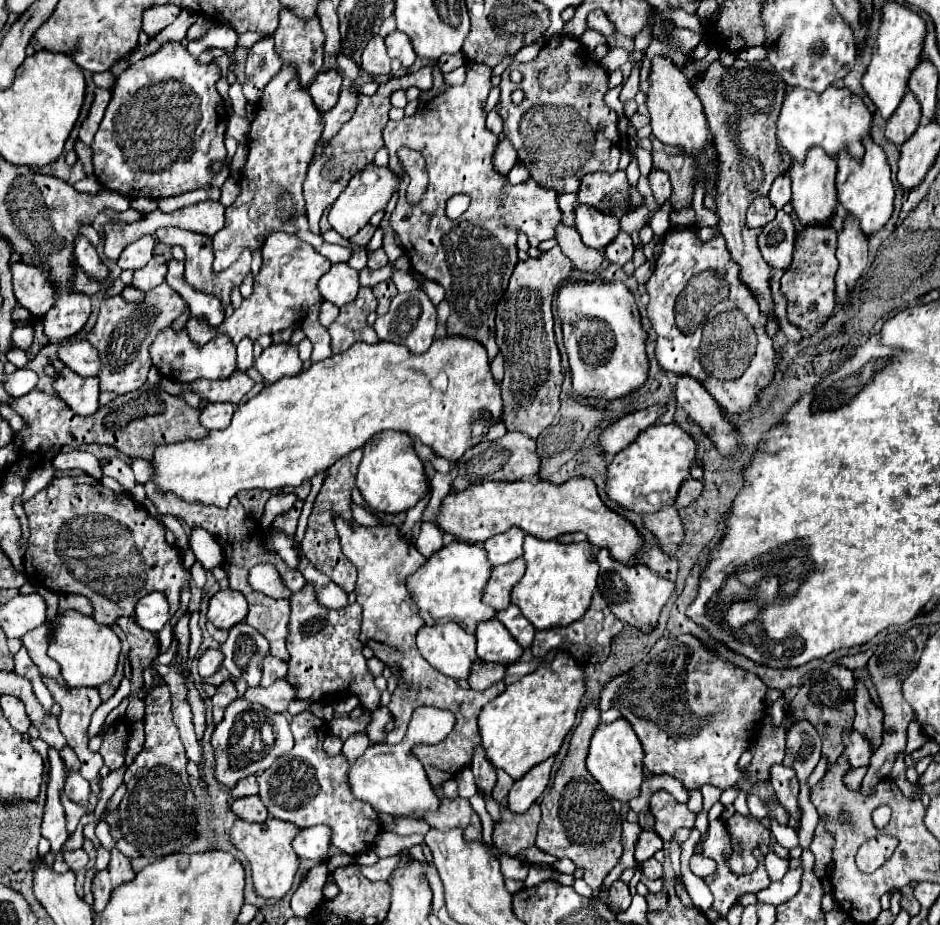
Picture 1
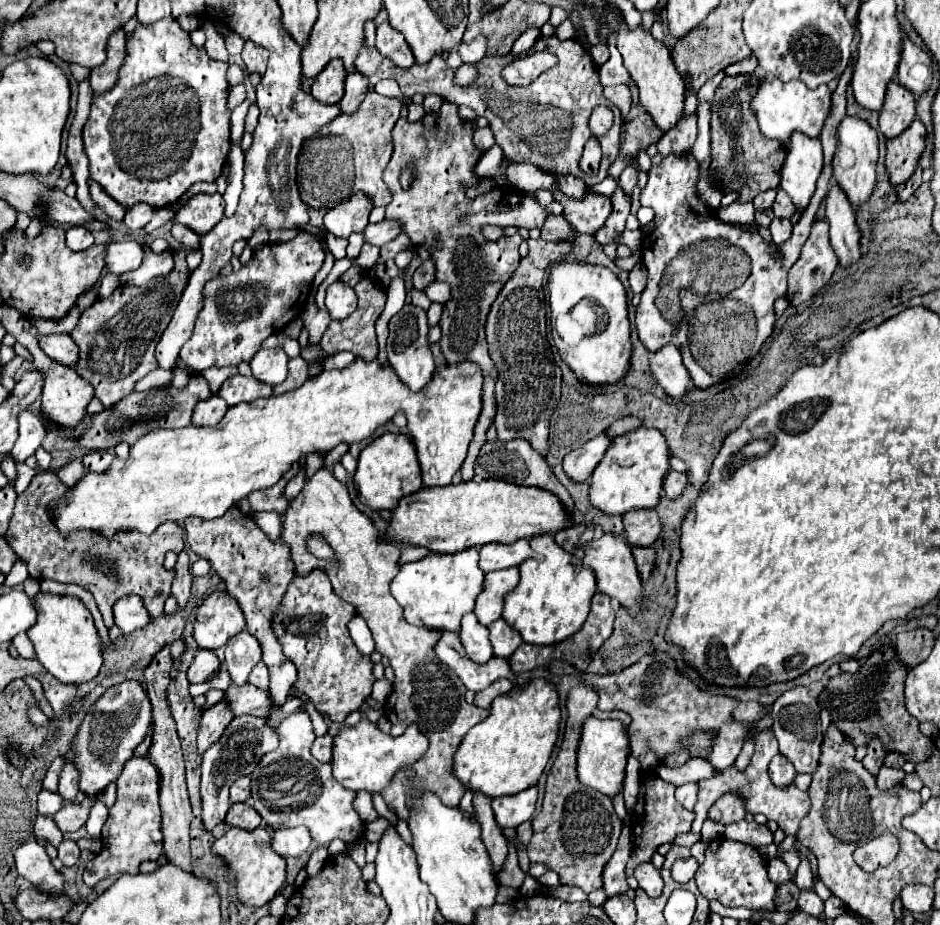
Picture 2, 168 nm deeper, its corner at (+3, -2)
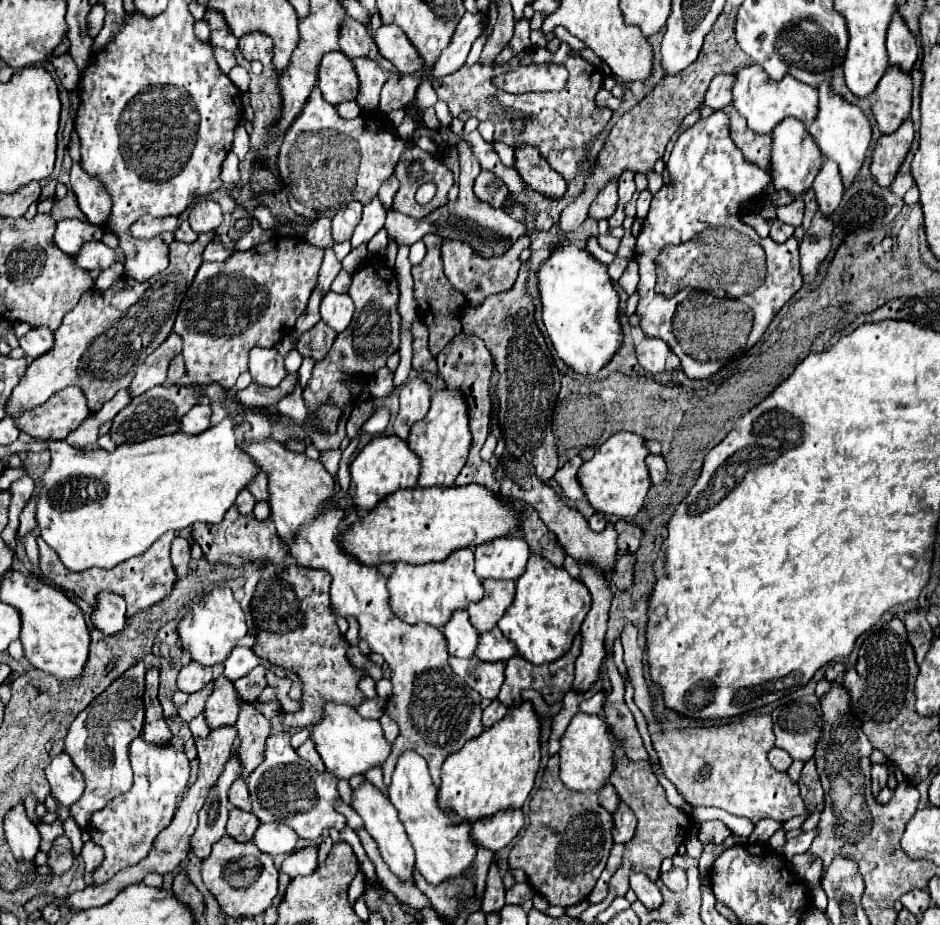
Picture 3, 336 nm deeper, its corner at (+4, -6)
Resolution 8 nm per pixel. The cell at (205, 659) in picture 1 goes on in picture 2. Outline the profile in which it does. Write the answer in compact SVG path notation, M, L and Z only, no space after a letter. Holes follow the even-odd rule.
M202 649L196 657L194 657L194 661L192 661L192 665L188 667L188 681L190 683L204 683L204 681L208 681L216 671L220 669L220 661L218 661L218 657L212 653L212 651L206 651L206 649Z

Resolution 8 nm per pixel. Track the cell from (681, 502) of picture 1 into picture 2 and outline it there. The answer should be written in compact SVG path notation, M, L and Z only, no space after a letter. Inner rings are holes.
M668 469L666 477L664 477L664 493L666 493L666 497L668 497L668 499L678 497L678 495L684 491L686 481L688 481L688 479L684 477L684 473L674 471L674 469Z

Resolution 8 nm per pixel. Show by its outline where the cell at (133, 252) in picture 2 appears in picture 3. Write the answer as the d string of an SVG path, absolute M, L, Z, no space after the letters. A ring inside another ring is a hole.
M87 241L83 243L81 251L77 253L77 265L81 265L87 271L103 271L119 263L117 251L105 245L103 241Z

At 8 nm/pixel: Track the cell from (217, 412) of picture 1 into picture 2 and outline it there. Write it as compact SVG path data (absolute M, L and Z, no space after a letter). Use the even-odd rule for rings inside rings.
M210 397L206 401L200 401L200 405L194 407L192 425L214 427L214 425L218 425L218 421L224 417L226 411L228 411L228 405L222 397Z

